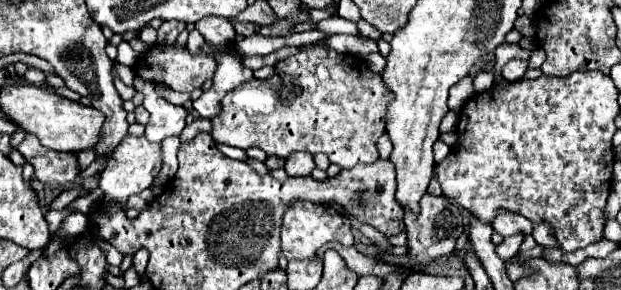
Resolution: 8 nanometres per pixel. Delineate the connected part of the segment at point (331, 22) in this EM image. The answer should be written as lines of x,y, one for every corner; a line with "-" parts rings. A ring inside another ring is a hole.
332,16
332,18
326,18
326,20
318,22
318,30
326,32
326,34
352,34
352,36
360,34
354,22
350,22
346,18
340,18
340,16

